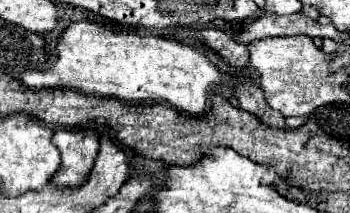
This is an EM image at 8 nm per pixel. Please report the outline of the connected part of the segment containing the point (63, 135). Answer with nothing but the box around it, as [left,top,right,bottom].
[50,130,98,188]

